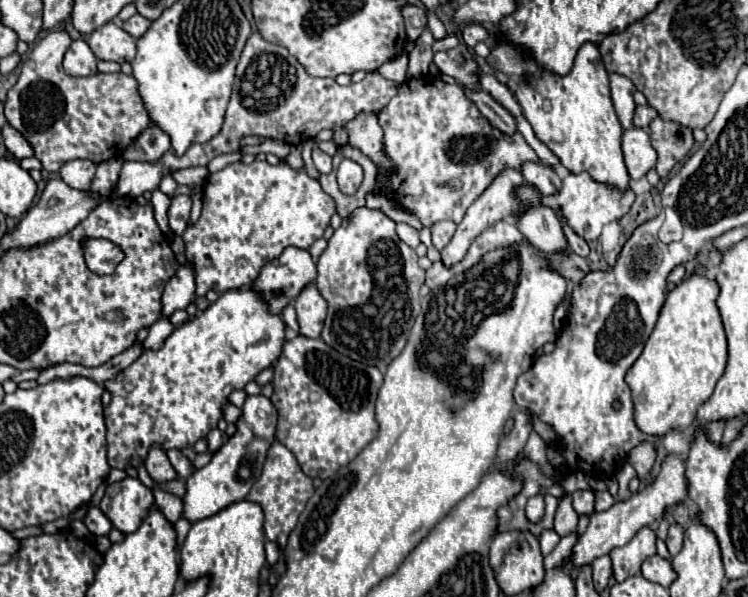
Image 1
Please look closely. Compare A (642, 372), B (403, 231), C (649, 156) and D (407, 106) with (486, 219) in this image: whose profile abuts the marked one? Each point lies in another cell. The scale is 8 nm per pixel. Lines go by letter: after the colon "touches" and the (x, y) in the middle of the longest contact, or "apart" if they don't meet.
A: apart
B: apart
C: apart
D: touches (485, 189)

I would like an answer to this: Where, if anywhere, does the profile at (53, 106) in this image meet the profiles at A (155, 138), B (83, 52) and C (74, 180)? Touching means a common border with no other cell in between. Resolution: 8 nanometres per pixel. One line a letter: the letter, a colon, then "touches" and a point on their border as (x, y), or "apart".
A: touches (134, 140)
B: touches (66, 72)
C: touches (77, 158)

